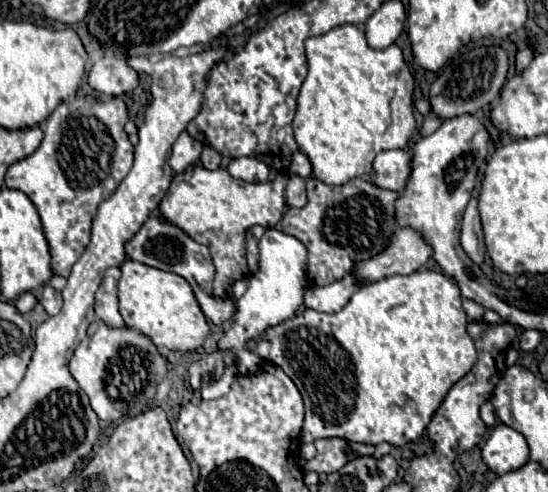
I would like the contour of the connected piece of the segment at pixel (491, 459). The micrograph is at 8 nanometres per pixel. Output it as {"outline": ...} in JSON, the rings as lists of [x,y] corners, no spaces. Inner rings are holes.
{"outline":[[[497,424],[493,428],[481,454],[485,464],[497,474],[509,472],[509,468],[521,468],[521,464],[529,460],[529,448],[525,438],[505,424]]]}

